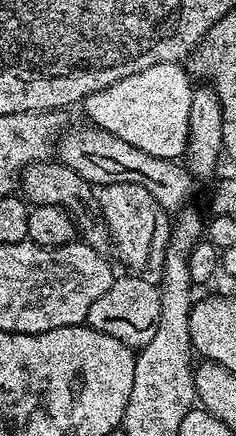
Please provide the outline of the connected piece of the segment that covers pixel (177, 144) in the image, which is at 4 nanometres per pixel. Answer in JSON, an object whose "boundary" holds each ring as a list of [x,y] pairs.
{"boundary":[[[180,62],[157,63],[89,95],[81,102],[81,110],[90,124],[109,131],[109,135],[117,135],[117,139],[125,139],[157,159],[173,161],[187,151],[192,88],[192,78]]]}

